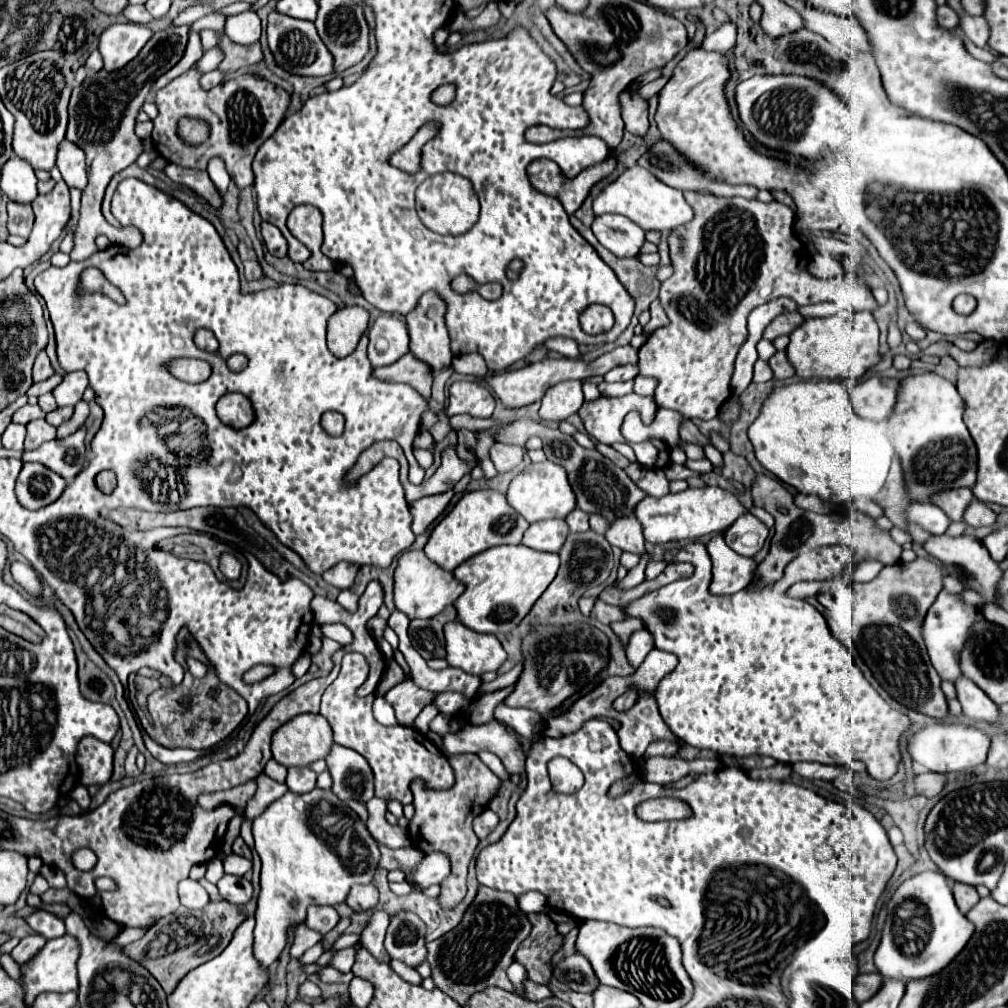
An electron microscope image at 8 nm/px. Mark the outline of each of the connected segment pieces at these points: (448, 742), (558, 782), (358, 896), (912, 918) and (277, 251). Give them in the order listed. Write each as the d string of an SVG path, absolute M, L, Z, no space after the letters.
M492 720L484 726L462 722L458 734L448 734L442 740L442 750L450 756L488 750L502 760L510 774L524 774L524 754L520 750L520 742L516 734L510 734L508 728L498 720Z
M554 758L548 764L548 772L550 772L552 788L556 792L572 794L582 786L582 772L574 764L570 764L570 760L566 758Z
M374 884L352 886L346 896L346 904L352 910L370 910L376 906L376 902L378 902L378 890Z
M922 872L896 890L888 902L888 920L882 930L874 964L884 978L902 982L930 978L942 972L966 946L974 924L958 910L950 884L940 872Z
M262 221L262 238L264 238L266 248L272 256L284 258L288 254L286 238L280 234L280 230L274 224L266 224L266 221Z

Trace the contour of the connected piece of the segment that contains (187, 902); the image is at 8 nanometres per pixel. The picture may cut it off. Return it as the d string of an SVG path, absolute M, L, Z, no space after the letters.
M190 878L178 882L178 898L180 898L180 904L190 910L204 908L210 902L206 890L196 880L190 880Z

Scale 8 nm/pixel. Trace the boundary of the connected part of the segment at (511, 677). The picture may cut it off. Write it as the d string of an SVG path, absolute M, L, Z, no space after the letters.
M518 664L516 668L512 668L512 670L506 672L506 674L500 674L494 682L488 682L488 684L480 686L478 696L482 696L482 694L490 694L490 692L496 692L496 690L506 688L506 686L512 686L512 684L518 680L518 674L520 674L520 672L522 672L522 664Z

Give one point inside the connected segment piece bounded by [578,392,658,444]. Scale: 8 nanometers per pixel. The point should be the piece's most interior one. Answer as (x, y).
(602, 418)

